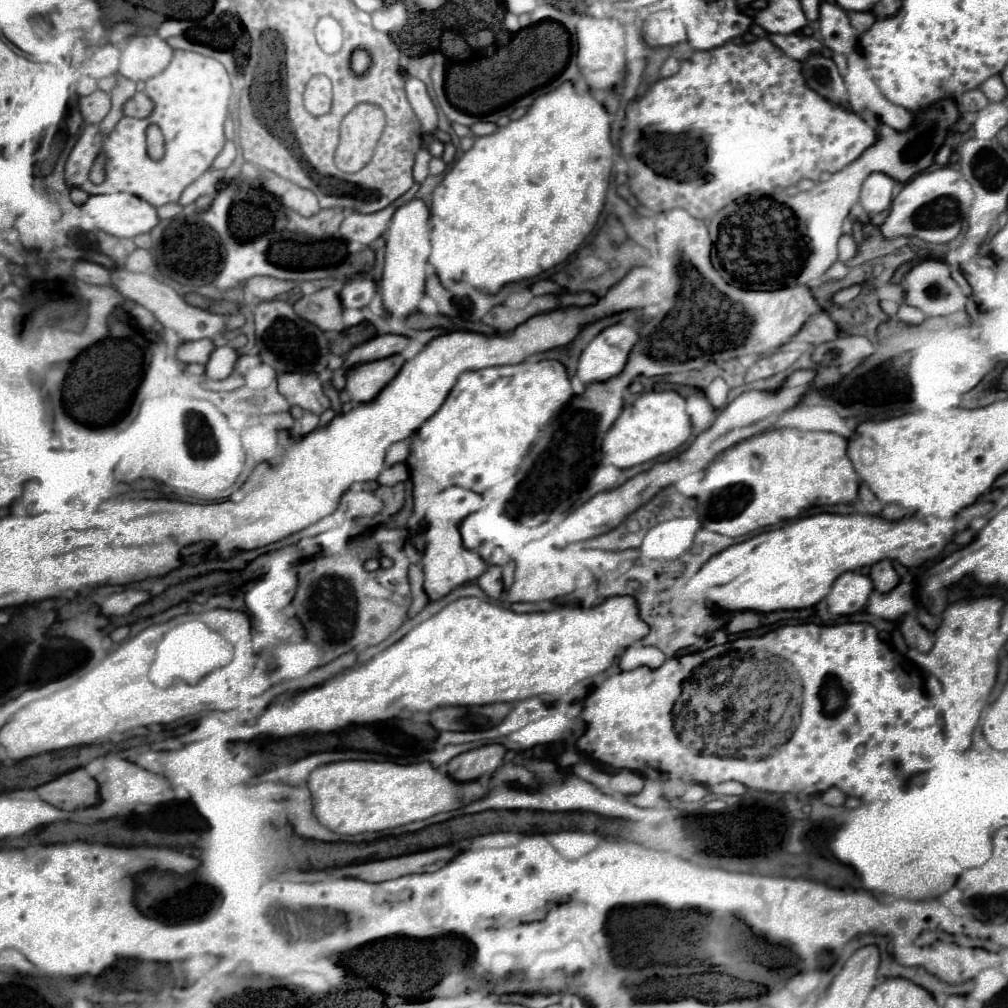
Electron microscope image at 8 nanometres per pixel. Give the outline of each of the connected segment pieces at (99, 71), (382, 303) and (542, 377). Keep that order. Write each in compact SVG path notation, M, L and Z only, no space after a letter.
M110 43L98 47L88 61L88 75L94 79L114 75L118 71L118 55L120 51Z
M412 199L398 207L390 219L386 233L386 263L382 275L382 287L378 293L378 307L390 311L394 317L404 319L416 311L416 301L424 295L424 283L428 277L428 257L430 257L430 237L428 237L430 211L422 199Z
M524 361L508 367L486 367L466 371L458 377L444 405L414 433L410 439L412 449L406 465L412 473L416 493L438 493L450 485L466 487L472 491L486 491L488 487L504 481L522 463L538 429L572 397L572 387L566 369L560 361Z

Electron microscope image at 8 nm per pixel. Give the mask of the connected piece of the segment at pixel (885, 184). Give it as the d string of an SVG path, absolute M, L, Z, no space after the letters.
M872 173L860 193L860 205L868 215L882 213L890 207L892 201L892 189L894 189L894 179L884 175L884 173Z

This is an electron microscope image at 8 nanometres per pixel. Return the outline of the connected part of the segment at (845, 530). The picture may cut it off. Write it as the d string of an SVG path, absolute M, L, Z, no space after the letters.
M992 489L980 495L954 517L910 515L898 521L888 521L880 515L818 513L796 519L748 541L730 545L716 557L710 557L682 587L680 595L686 601L710 601L732 611L754 609L770 613L778 609L812 607L828 595L838 575L874 565L882 559L896 559L916 575L918 567L938 557L956 533L968 529L972 519L986 517L1002 493L1002 489Z

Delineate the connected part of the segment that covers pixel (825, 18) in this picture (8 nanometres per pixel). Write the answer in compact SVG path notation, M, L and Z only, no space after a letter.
M820 3L820 33L824 45L834 53L850 53L856 47L856 31L850 25L846 11L834 3Z

